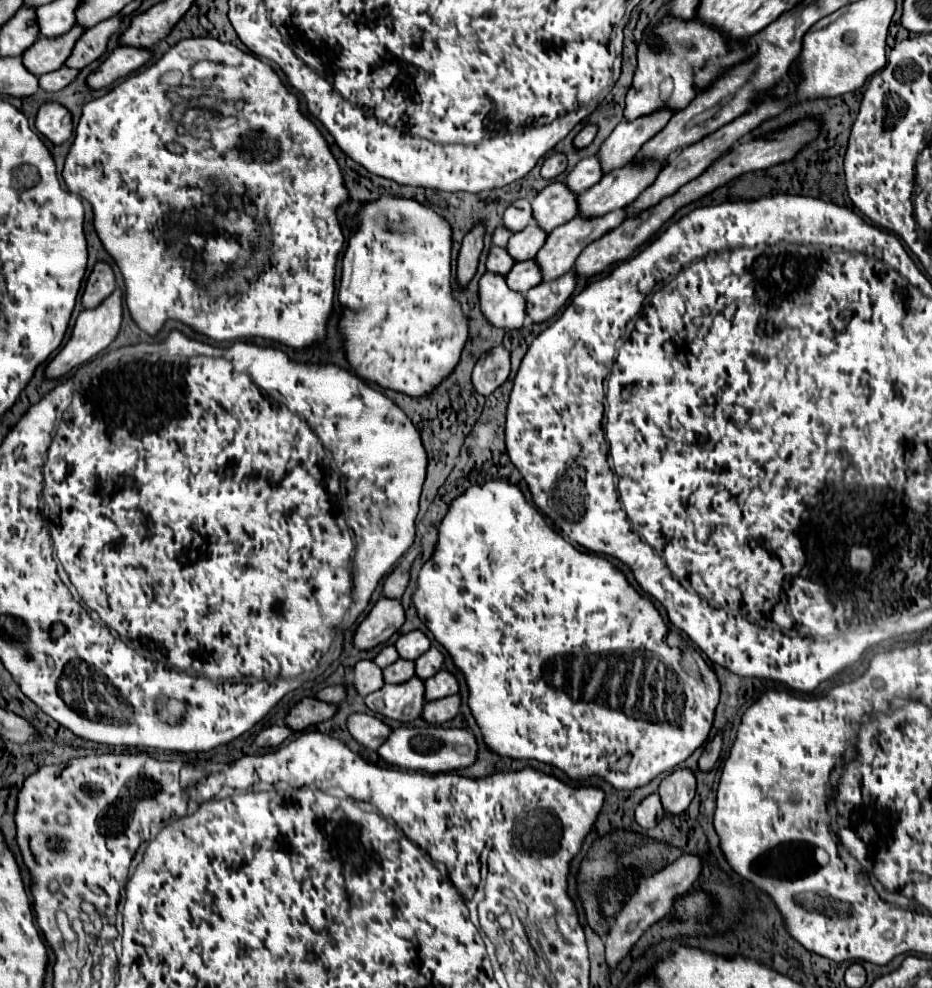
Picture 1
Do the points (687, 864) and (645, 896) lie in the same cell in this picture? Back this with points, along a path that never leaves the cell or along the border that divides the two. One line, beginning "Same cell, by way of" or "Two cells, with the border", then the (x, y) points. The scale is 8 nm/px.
Same cell, by way of (665, 881)

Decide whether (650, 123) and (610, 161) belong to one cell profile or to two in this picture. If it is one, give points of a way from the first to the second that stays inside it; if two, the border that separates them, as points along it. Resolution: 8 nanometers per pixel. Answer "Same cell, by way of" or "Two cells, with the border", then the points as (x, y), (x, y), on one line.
Same cell, by way of (617, 152)

